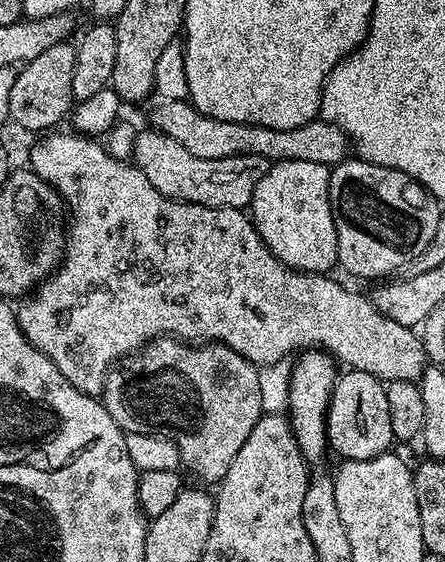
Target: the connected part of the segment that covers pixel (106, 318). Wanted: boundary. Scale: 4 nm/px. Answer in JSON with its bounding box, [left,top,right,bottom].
[16,130,428,397]

